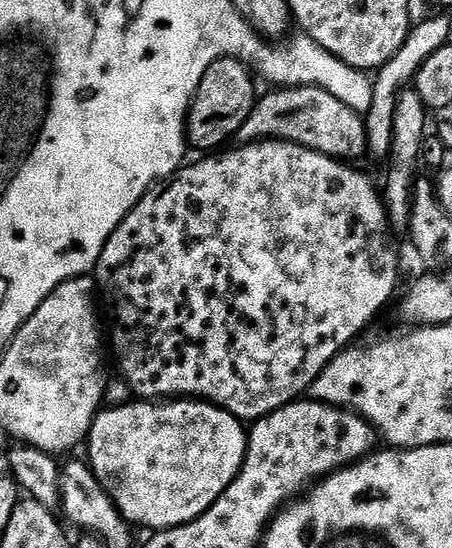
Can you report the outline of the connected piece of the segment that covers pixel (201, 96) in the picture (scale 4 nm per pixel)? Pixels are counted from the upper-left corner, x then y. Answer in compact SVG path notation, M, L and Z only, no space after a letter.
M222 55L210 63L207 71L200 73L201 78L193 93L193 100L189 102L185 119L185 140L192 148L193 145L197 149L211 148L217 136L254 104L253 81L248 72L250 70L237 58Z

